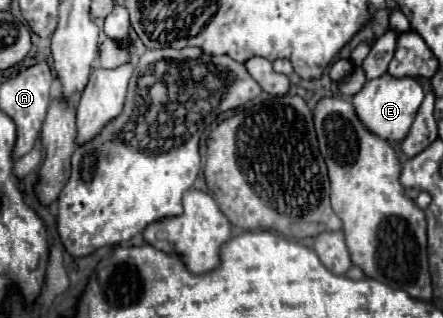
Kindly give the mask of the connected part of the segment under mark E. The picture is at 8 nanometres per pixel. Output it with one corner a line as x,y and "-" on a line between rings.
388,73
378,79
366,81
366,85
356,95
352,95
352,103
358,119
362,119
364,127
370,133
386,141
402,141
406,137
422,99
424,99
424,91
416,79
410,79
410,77
394,79

